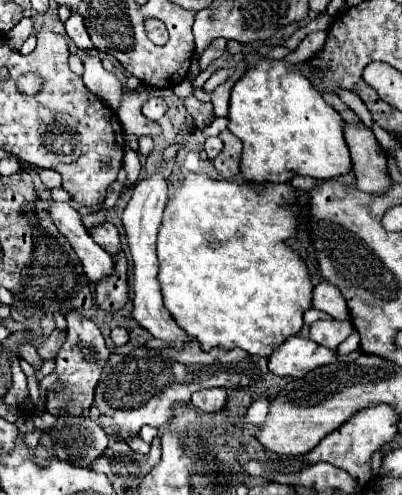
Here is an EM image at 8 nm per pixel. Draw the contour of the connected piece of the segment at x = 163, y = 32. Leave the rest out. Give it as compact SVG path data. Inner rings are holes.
M154 18L146 20L144 27L149 40L151 40L153 44L163 46L163 44L168 41L169 35L166 26L160 20Z

